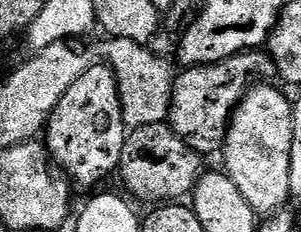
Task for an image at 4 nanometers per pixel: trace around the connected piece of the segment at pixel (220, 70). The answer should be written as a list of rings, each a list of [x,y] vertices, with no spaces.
[[[247,51],[211,65],[183,68],[174,78],[168,124],[174,134],[200,155],[217,154],[226,144],[226,128],[234,109],[251,85],[275,76],[274,60],[266,51]]]

